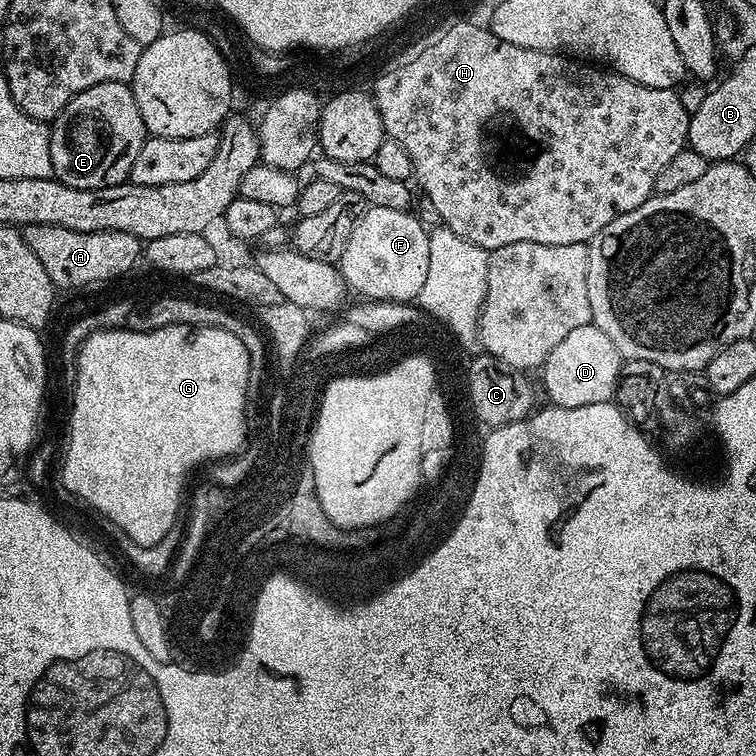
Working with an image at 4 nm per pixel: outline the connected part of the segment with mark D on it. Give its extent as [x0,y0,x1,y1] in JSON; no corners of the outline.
[544,323,621,408]

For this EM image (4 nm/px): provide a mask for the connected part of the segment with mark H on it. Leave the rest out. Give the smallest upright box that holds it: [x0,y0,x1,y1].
[374,24,690,248]

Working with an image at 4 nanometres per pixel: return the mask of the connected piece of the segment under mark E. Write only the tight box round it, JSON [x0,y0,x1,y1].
[48,82,149,188]

